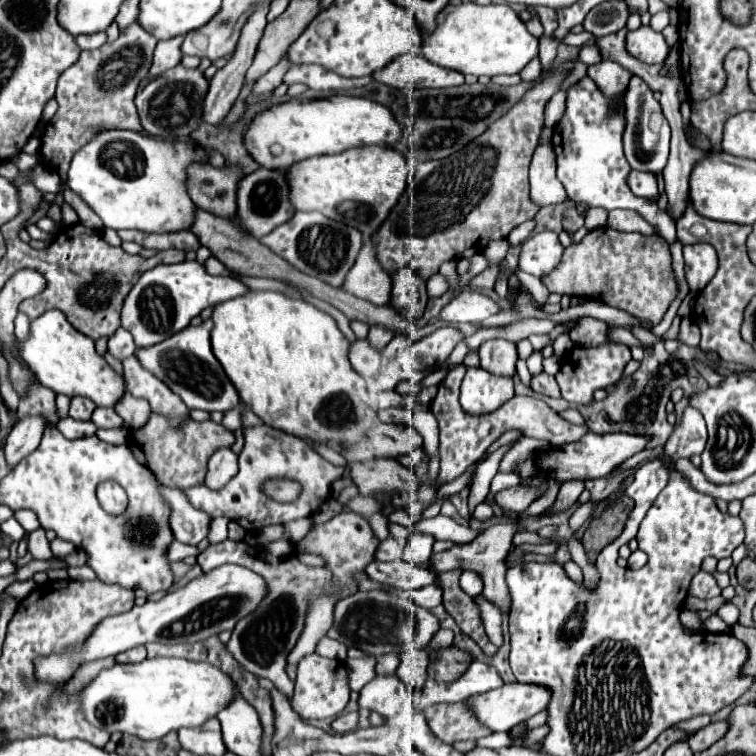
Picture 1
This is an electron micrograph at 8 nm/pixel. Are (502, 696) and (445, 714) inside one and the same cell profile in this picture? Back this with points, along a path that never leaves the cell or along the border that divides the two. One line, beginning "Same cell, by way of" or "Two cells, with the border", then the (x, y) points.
Two cells, with the border (464, 702), (470, 714), (473, 714), (474, 718), (482, 726), (487, 727), (492, 732)

